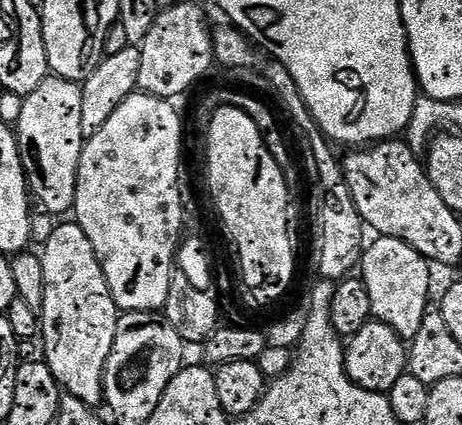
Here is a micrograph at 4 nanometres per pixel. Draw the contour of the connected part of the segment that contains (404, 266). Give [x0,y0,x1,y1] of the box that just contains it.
[361,237,432,341]

